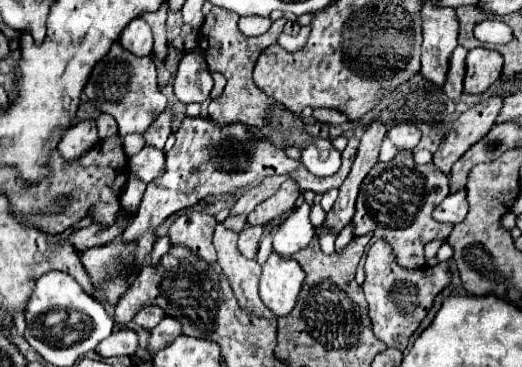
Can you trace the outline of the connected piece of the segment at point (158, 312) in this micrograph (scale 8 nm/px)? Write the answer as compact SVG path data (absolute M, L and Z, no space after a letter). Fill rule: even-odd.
M144 307L136 317L134 321L142 327L142 329L154 329L160 321L164 319L164 311L160 307Z

